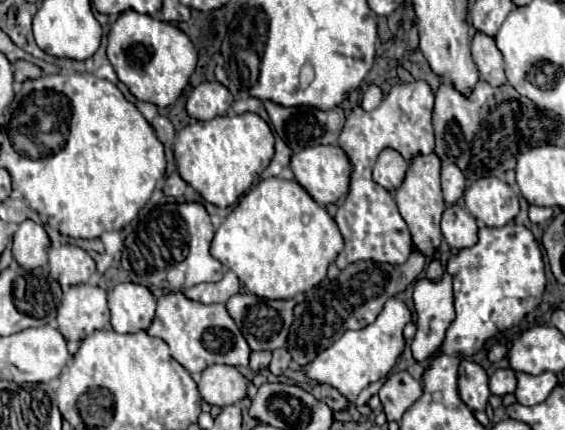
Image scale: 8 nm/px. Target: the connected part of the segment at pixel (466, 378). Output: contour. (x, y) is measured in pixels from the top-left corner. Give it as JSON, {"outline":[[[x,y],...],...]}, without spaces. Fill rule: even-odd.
{"outline":[[[463,359],[459,365],[459,395],[473,411],[483,411],[489,397],[487,373],[481,365]]]}

